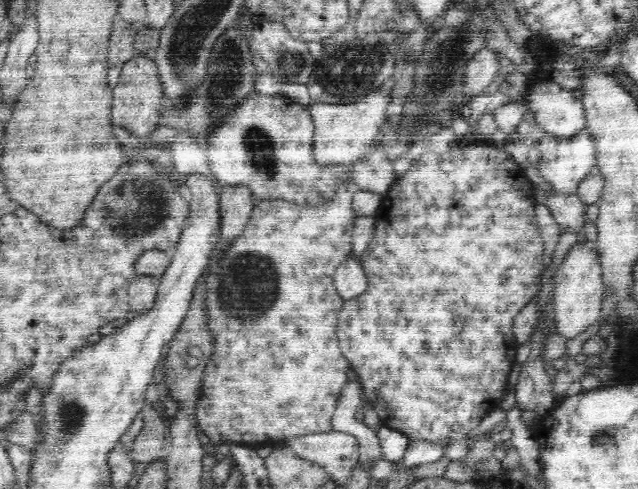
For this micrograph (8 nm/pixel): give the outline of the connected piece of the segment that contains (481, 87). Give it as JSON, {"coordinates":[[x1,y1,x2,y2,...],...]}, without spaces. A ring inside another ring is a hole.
{"coordinates":[[484,49,469,58,465,68,465,83,461,85,461,94,475,97,493,84,500,74,499,57,495,51]]}

